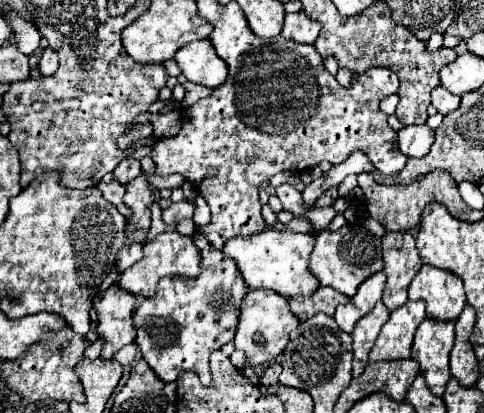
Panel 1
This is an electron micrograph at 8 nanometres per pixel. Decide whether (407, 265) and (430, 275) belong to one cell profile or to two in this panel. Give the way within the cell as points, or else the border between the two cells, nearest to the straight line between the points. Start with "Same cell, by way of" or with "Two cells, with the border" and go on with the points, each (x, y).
Two cells, with the border (409, 299), (407, 295), (408, 288), (418, 270), (423, 266), (423, 263)

